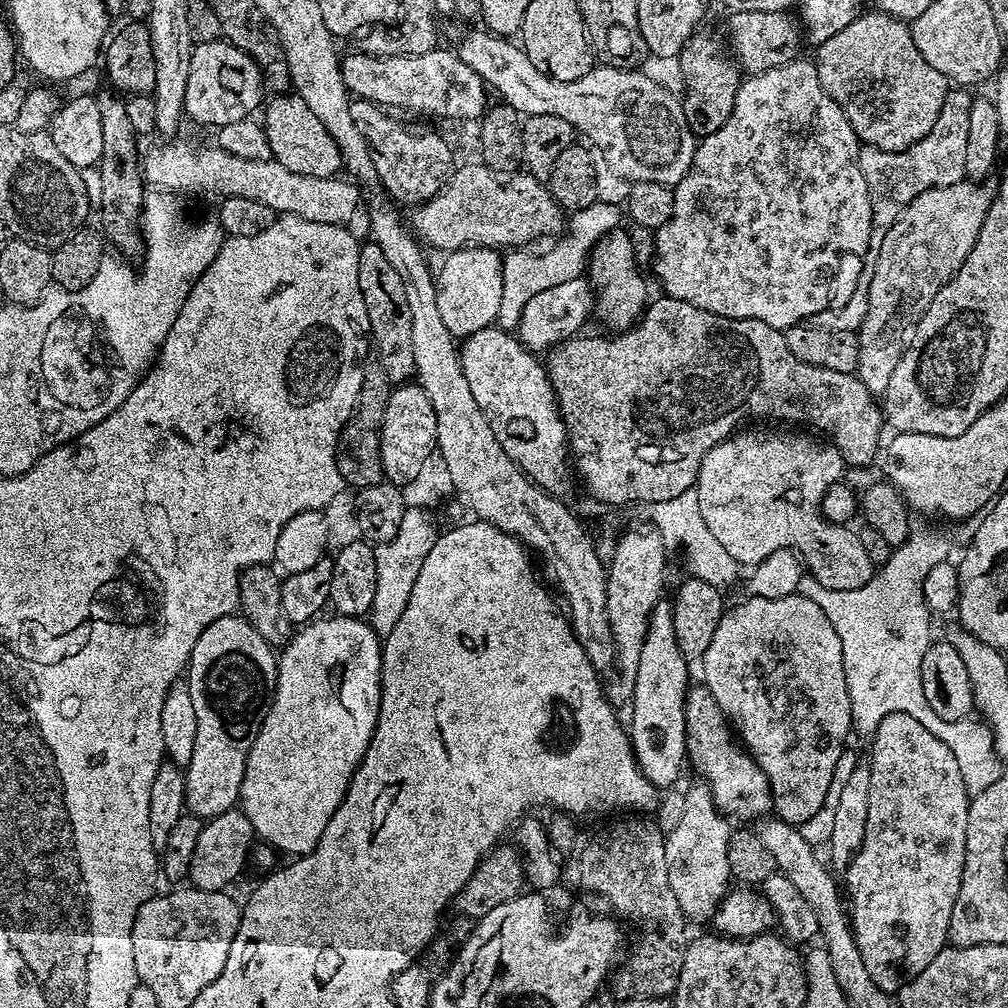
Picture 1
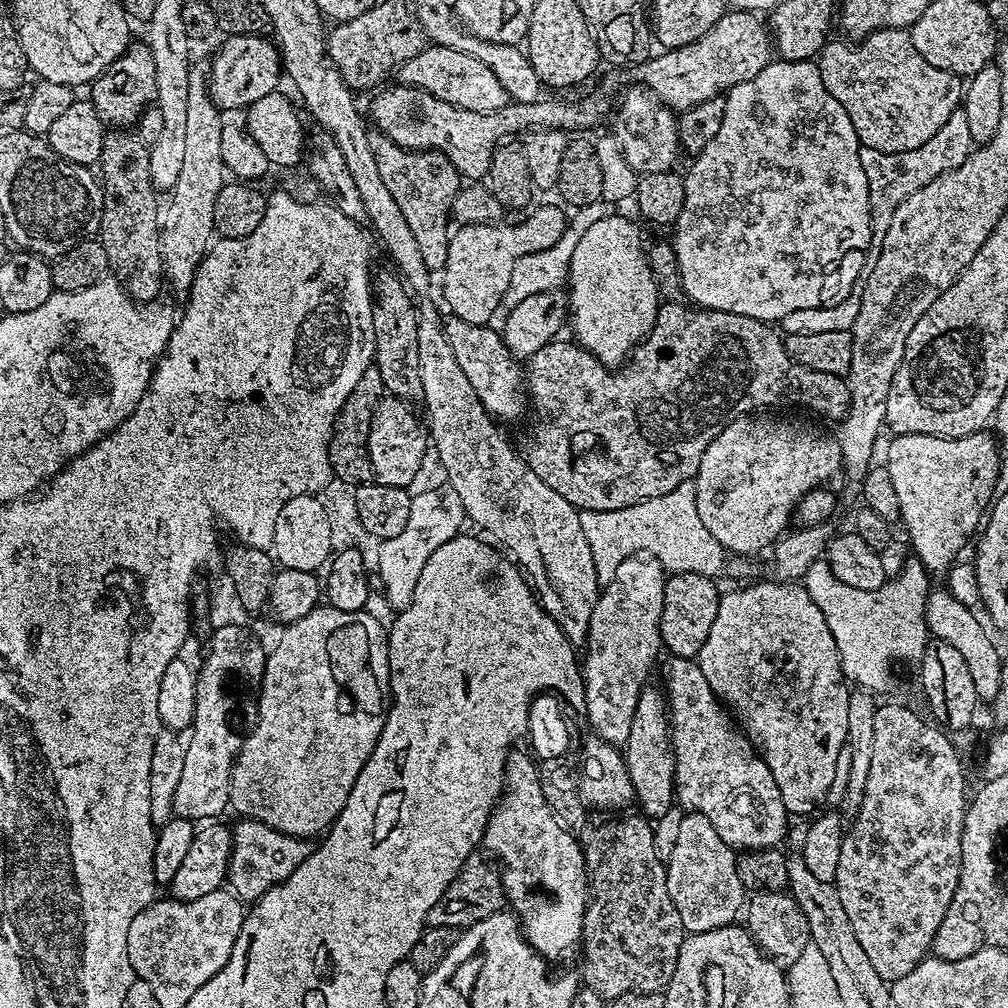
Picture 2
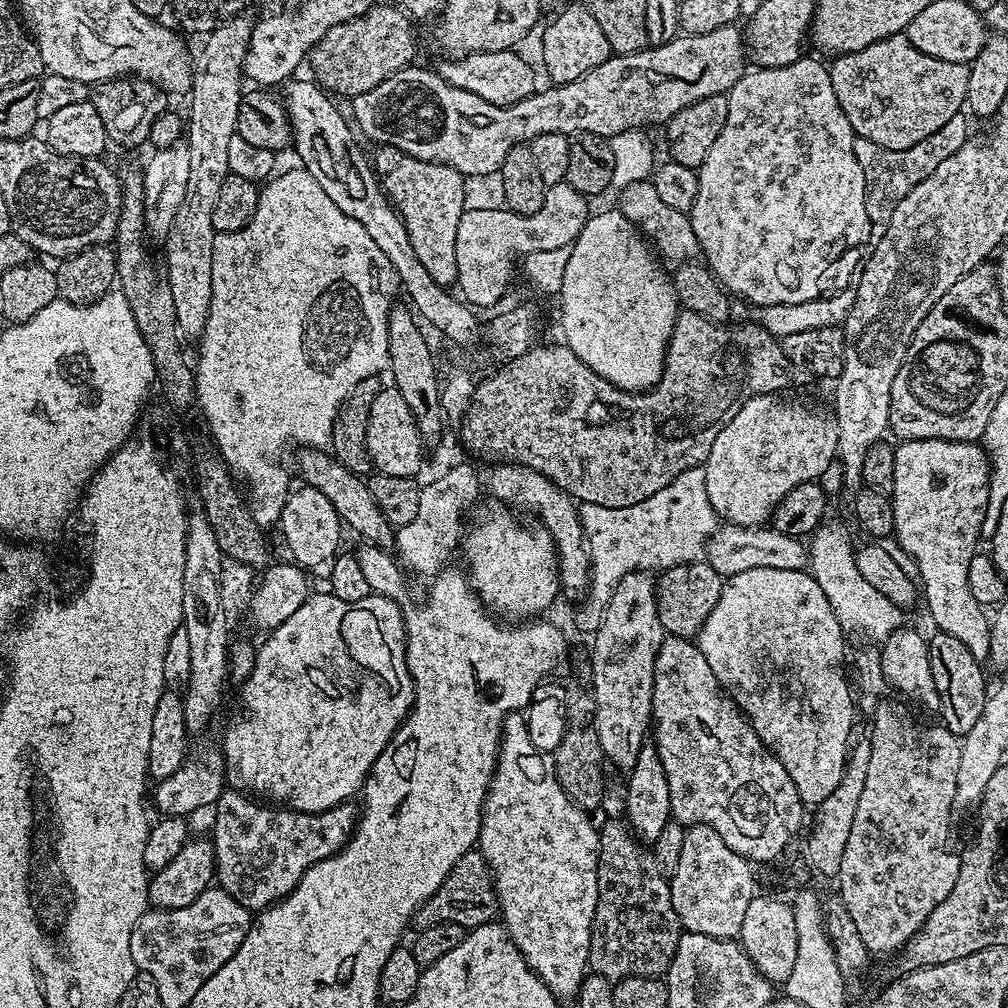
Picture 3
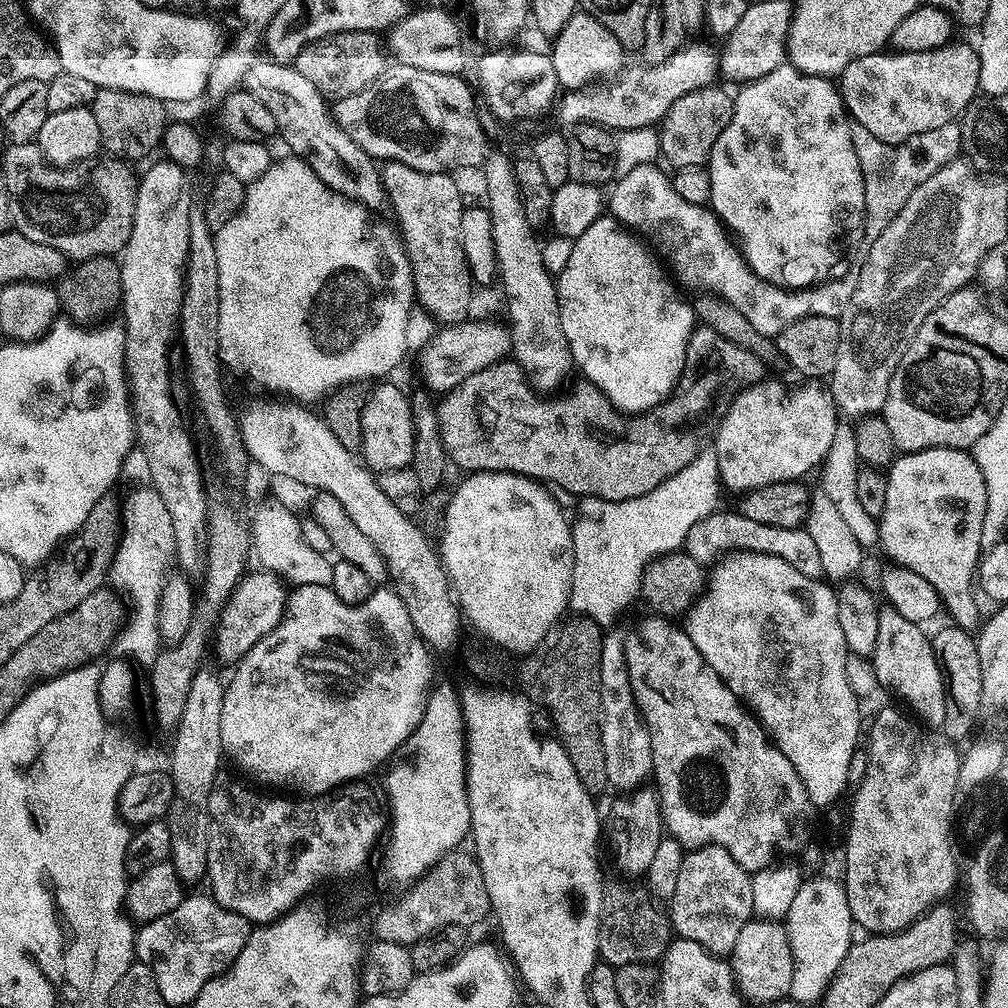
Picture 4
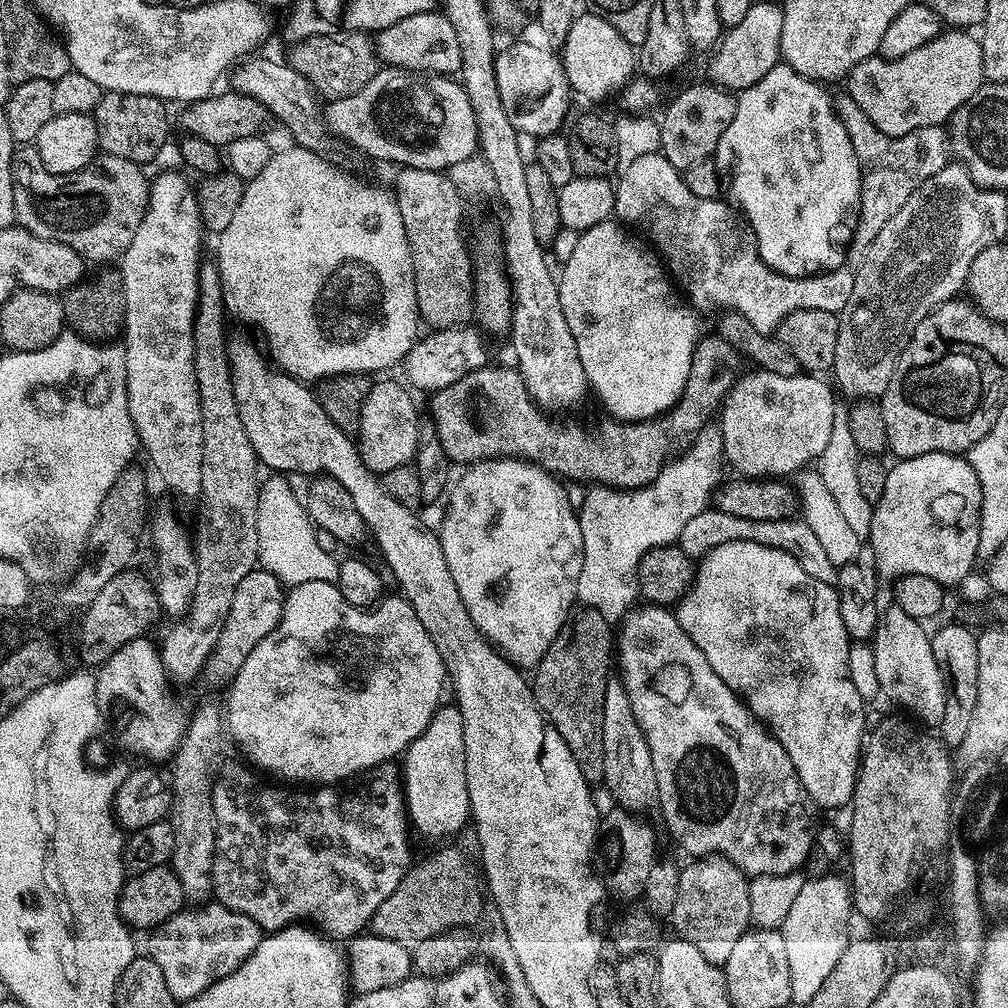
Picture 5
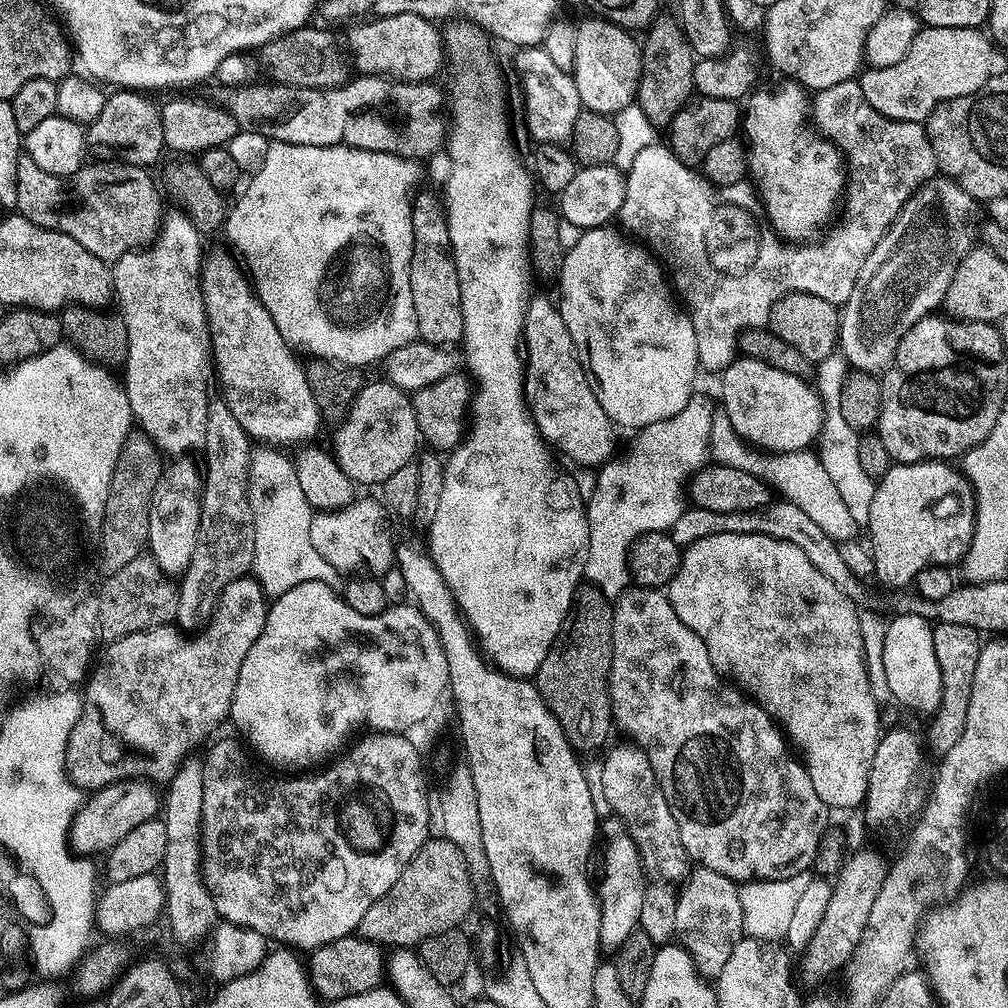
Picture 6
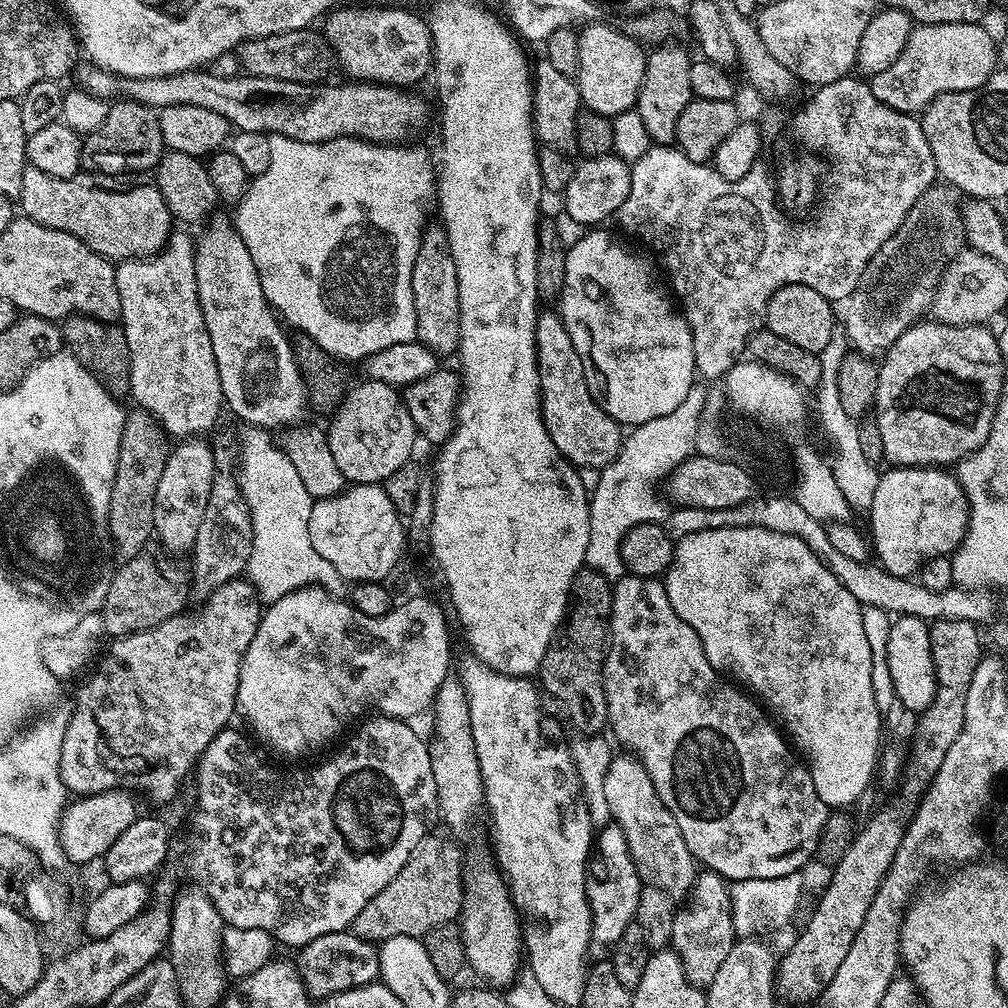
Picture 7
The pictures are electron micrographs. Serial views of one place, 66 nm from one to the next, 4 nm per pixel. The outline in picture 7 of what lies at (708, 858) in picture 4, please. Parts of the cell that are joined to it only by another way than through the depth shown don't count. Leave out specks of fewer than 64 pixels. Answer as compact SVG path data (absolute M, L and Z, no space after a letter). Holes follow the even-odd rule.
M701 871L692 885L690 897L677 911L672 927L671 947L680 956L689 982L697 986L712 984L722 967L722 962L737 940L735 922L732 920L729 881L717 872Z

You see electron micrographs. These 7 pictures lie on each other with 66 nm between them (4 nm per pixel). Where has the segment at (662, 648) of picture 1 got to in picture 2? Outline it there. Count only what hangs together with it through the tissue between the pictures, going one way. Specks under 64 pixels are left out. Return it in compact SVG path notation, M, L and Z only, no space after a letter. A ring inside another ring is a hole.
M655 686L645 688L638 700L638 710L634 712L634 722L630 726L630 738L622 746L626 770L634 786L635 803L640 803L639 811L649 818L666 814L674 806L676 790L676 759L672 753L672 725L668 723L668 702L663 691Z

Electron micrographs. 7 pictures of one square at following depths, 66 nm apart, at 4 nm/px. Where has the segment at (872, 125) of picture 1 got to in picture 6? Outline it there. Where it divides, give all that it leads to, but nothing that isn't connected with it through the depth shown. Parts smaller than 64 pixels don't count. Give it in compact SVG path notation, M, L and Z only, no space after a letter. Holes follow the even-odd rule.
M921 27L902 62L881 68L868 66L859 73L865 102L891 120L927 121L940 104L974 94L990 77L1005 71L991 42L983 31L974 28Z

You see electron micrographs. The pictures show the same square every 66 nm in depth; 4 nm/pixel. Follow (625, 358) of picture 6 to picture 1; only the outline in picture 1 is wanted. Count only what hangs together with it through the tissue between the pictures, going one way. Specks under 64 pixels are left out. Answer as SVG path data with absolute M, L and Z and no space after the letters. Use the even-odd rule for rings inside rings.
M627 231L608 232L592 245L586 276L594 293L594 312L615 330L627 330L640 319L649 303L648 284L640 277L635 248Z

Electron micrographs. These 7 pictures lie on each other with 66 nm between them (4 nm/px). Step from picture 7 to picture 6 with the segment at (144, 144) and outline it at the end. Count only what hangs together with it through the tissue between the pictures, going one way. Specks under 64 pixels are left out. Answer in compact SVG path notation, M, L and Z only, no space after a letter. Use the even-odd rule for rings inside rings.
M116 90L107 97L102 106L102 114L94 118L92 124L87 125L86 135L88 137L88 152L93 157L99 158L104 162L115 162L117 164L133 164L139 168L148 168L166 152L164 139L162 138L162 118L160 108L152 100L147 100L147 95L141 94L136 90Z

